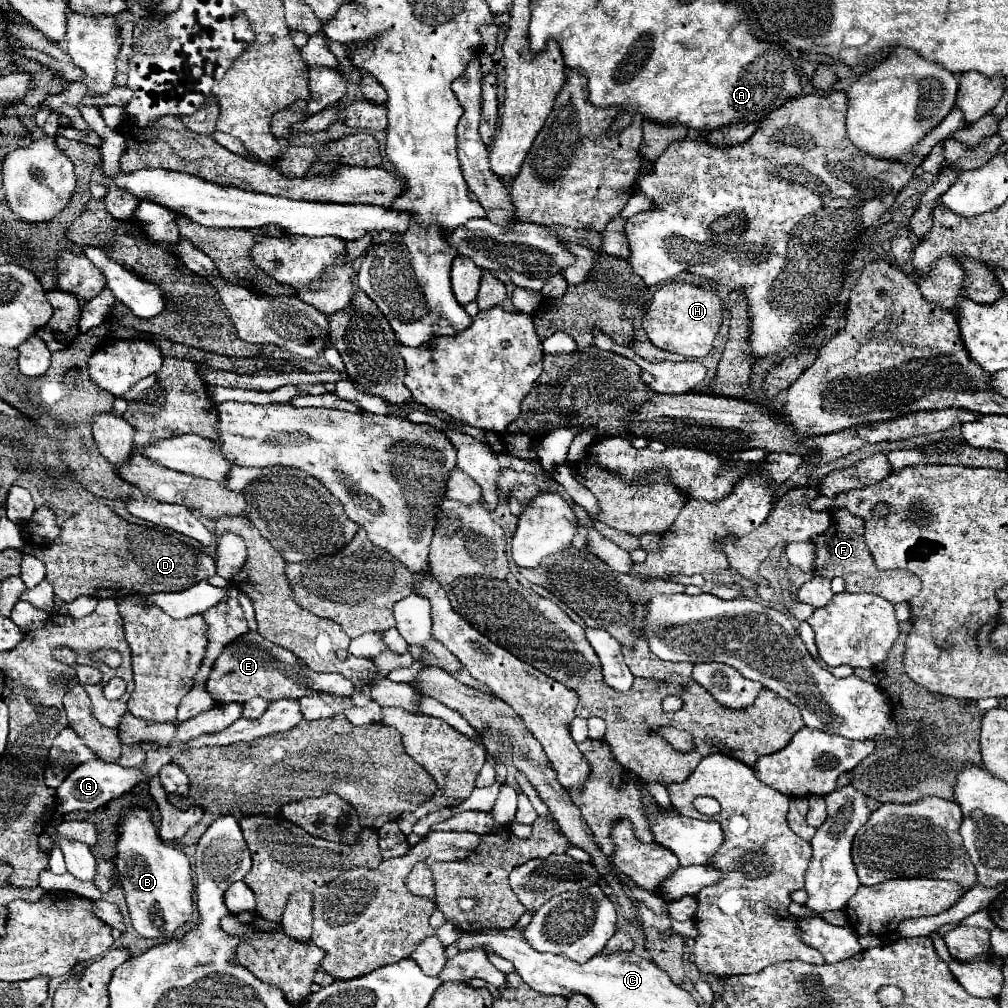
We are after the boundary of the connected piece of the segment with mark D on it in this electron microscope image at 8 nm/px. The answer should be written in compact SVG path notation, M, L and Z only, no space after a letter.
M94 502L72 514L60 526L54 542L46 546L26 544L22 550L44 562L54 594L64 602L72 602L78 596L118 600L130 594L186 590L216 574L214 560L196 548L192 540L176 532L130 524L106 504Z

